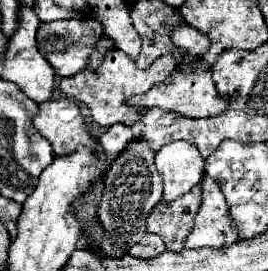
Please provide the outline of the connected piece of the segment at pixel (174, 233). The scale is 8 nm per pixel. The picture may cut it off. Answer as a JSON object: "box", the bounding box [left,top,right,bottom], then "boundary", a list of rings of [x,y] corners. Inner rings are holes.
{"box":[147,185,201,251],"boundary":[[[195,185],[189,193],[177,201],[161,201],[147,219],[147,231],[159,235],[169,251],[181,251],[185,237],[193,229],[193,219],[201,203],[201,185]]]}

